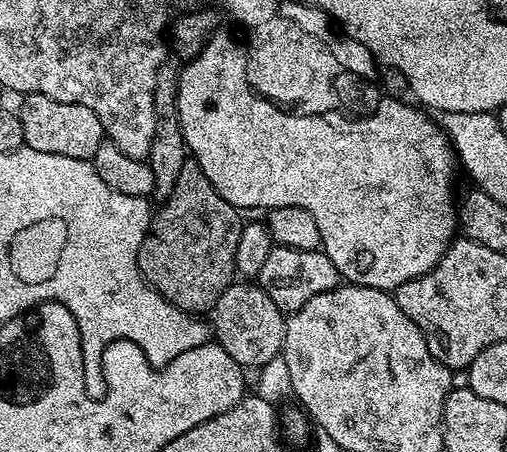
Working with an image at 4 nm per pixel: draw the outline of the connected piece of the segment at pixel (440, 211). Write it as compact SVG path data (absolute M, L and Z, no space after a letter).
M214 33L210 36L204 49L182 66L177 86L177 119L181 123L181 132L185 138L188 154L191 156L192 162L197 163L199 169L203 169L203 173L207 173L207 181L211 181L211 185L215 185L215 189L219 193L219 197L223 197L223 201L227 201L232 207L238 209L246 209L245 207L272 209L287 205L307 209L307 213L311 213L311 218L315 220L315 226L319 229L320 250L324 251L327 257L331 257L335 269L339 269L342 280L346 284L354 283L360 287L370 287L390 293L396 292L397 288L404 285L409 279L419 277L432 267L436 267L459 231L457 216L459 207L453 199L453 163L455 167L453 145L440 122L432 114L426 113L424 110L416 111L416 109L421 110L412 102L401 102L385 97L370 115L350 117L339 111L324 111L321 115L298 115L277 106L269 99L264 99L254 91L247 81L246 44L242 40L240 43L239 40L232 39L229 35L221 35L221 33Z

